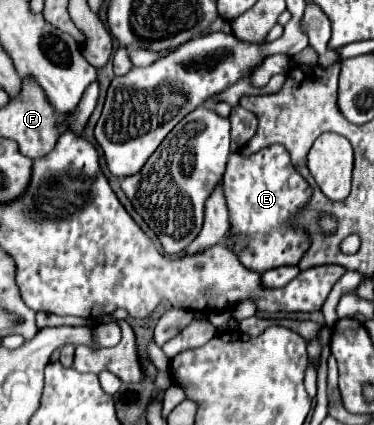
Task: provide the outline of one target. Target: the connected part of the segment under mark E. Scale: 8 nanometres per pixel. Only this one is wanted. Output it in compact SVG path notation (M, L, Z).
M271 146L249 158L231 154L223 176L223 186L233 232L229 246L241 264L255 272L297 264L309 248L309 238L301 230L293 230L289 226L289 218L297 214L299 208L311 198L311 188L295 172L287 150L283 146Z

